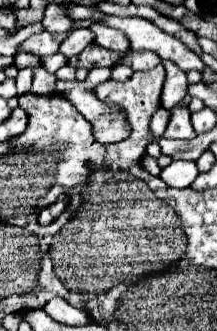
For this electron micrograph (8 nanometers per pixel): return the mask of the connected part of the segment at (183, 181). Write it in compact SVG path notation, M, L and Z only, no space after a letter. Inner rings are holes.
M172 161L168 167L162 169L160 179L164 183L168 183L170 187L184 189L184 187L190 187L190 183L196 179L196 175L198 175L196 163L192 163L192 161Z

